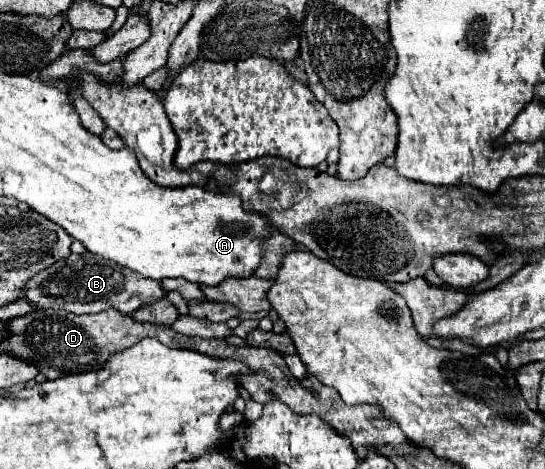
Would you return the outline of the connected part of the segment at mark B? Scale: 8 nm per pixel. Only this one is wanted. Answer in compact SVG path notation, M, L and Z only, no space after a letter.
M95 253L71 255L69 259L59 261L57 265L51 265L49 269L37 273L25 287L25 299L29 303L43 309L63 309L75 315L101 313L109 307L131 315L133 311L151 305L163 297L167 297L167 291L161 287L161 281L141 277L131 269L125 269L115 261L109 261Z

